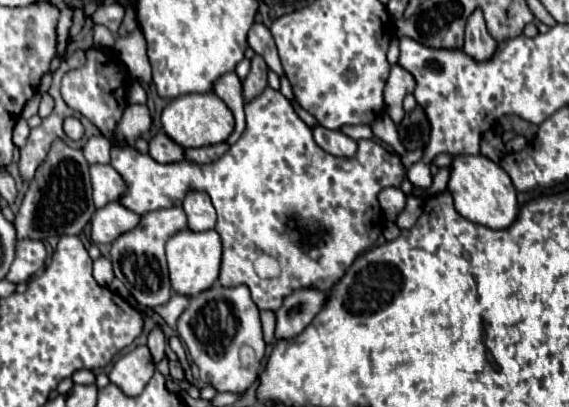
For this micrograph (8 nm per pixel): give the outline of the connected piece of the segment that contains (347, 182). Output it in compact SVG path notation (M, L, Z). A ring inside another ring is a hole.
M267 87L267 89L263 91L263 95L255 97L251 103L245 105L245 115L247 115L247 127L245 127L243 135L241 135L239 141L237 141L235 145L231 145L231 149L229 149L221 159L217 159L215 163L199 165L199 163L191 163L191 161L179 161L179 163L161 165L161 163L157 163L155 159L151 159L149 155L141 155L141 153L139 153L137 149L133 149L133 147L123 147L123 149L121 149L121 147L115 147L115 145L113 145L113 149L111 149L111 165L113 165L113 169L117 169L117 173L119 173L119 175L125 179L125 183L127 183L127 191L125 191L125 195L121 197L121 203L123 203L125 207L129 207L131 211L139 213L139 215L145 215L145 213L149 213L149 211L163 209L163 207L181 207L181 203L183 203L183 199L185 199L185 195L187 195L189 191L203 191L203 193L207 193L207 195L211 197L211 203L213 203L215 211L217 211L217 217L219 217L219 229L215 229L215 231L219 233L221 243L223 243L223 259L221 259L219 283L223 283L225 287L233 287L233 285L239 285L239 283L247 283L249 289L251 289L251 299L255 301L255 305L257 305L259 309L277 311L277 309L281 307L283 299L285 299L287 295L291 295L291 291L295 291L295 289L303 289L303 287L319 289L319 291L331 289L331 287L343 277L343 273L347 271L347 267L349 267L363 251L367 251L369 247L375 245L377 237L379 237L381 231L383 231L383 223L385 223L385 217L383 217L383 213L381 213L381 205L379 205L379 201L377 201L377 195L379 195L379 191L385 189L385 187L401 187L401 183L407 179L407 169L403 167L401 157L399 157L397 153L389 153L385 147L381 147L381 145L379 145L377 141L373 141L373 139L361 139L361 141L357 141L357 153L355 153L353 157L349 157L349 159L347 159L347 157L335 157L335 155L323 151L323 149L315 143L315 139L313 139L313 135L311 135L311 129L295 115L289 99L283 97L279 91L275 91L275 89L271 89L271 87ZM262 253L273 255L273 257L279 259L279 263L281 263L281 267L283 267L281 277L259 277L255 271L254 264Z

